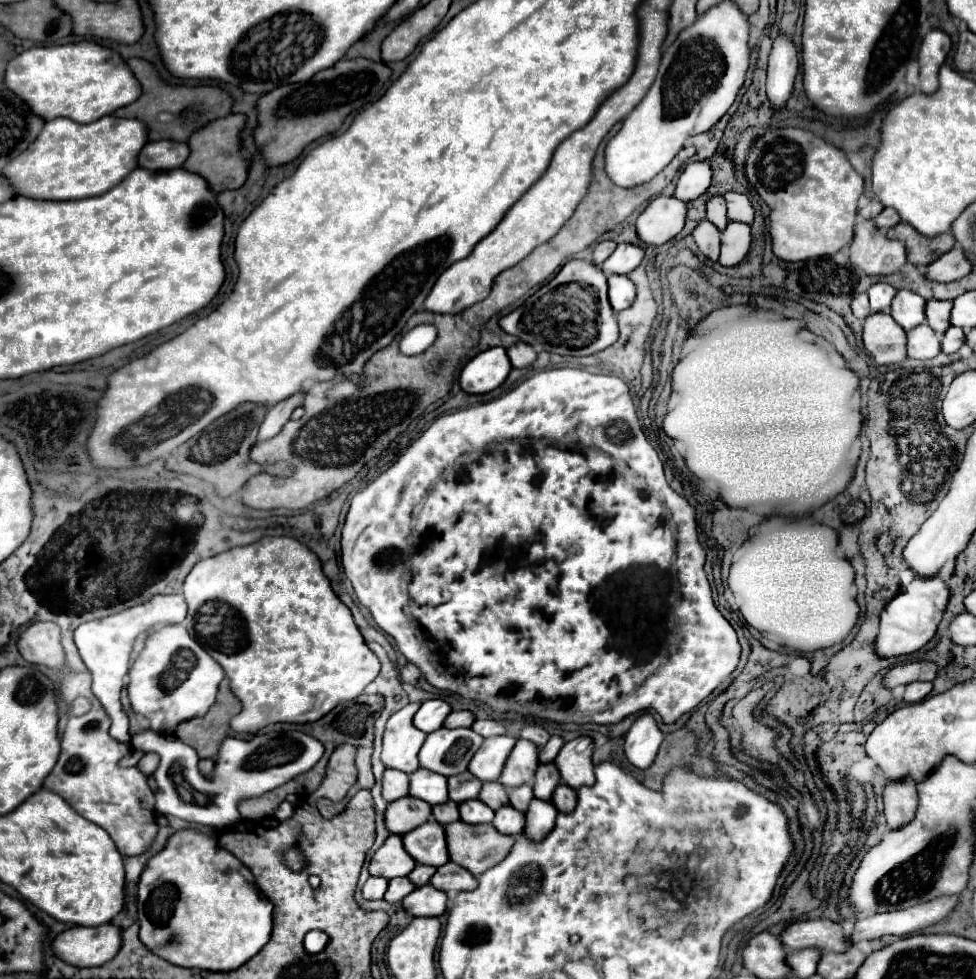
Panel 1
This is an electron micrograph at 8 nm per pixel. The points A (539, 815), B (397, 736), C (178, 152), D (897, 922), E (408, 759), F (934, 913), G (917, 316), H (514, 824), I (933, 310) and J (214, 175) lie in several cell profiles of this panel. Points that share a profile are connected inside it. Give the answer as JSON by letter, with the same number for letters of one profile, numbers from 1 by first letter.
{"A":1,"B":2,"C":3,"D":4,"E":2,"F":4,"G":5,"H":6,"I":7,"J":8}

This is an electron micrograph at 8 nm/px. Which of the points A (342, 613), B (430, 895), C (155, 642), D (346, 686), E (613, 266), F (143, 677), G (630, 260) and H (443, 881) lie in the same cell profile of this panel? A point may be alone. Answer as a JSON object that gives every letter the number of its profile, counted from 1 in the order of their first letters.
{"A":1,"B":2,"C":3,"D":1,"E":4,"F":3,"G":4,"H":5}

